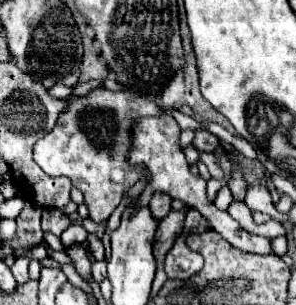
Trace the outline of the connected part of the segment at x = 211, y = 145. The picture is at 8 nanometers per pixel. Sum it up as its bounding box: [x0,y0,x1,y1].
[192,131,218,151]

